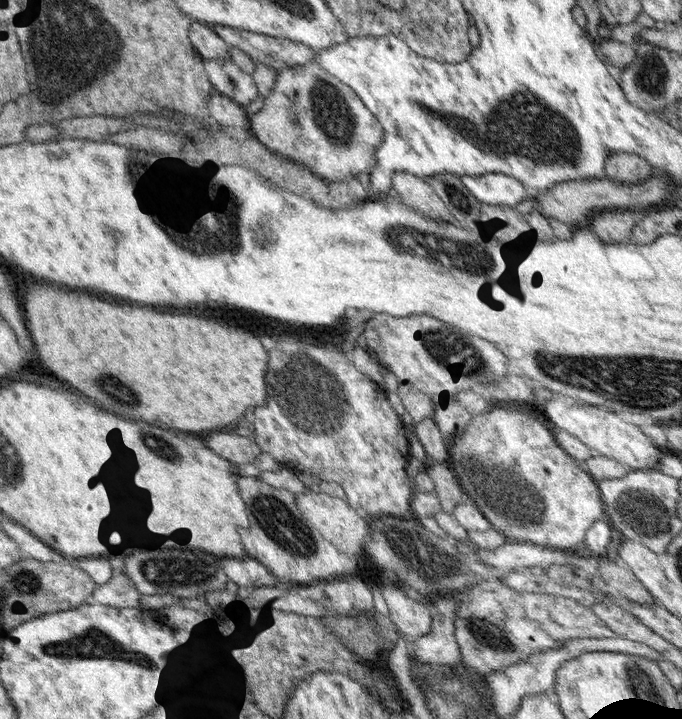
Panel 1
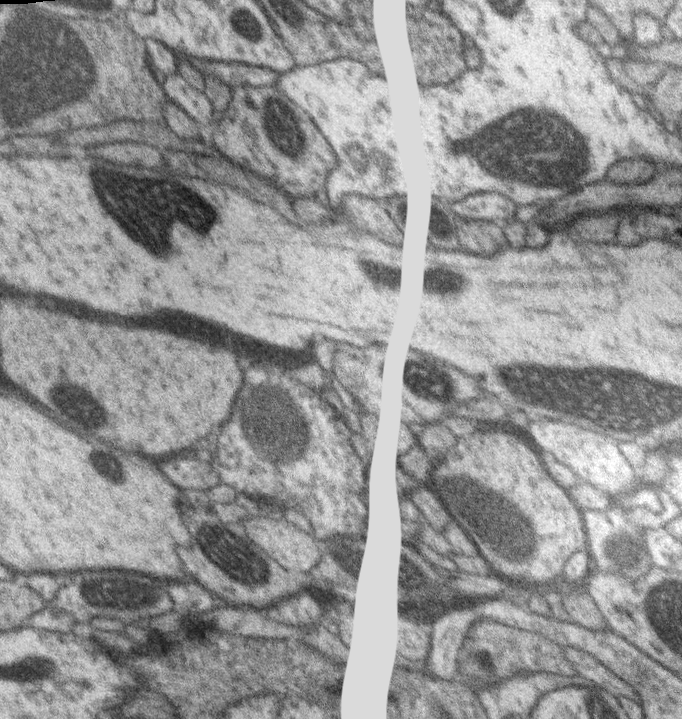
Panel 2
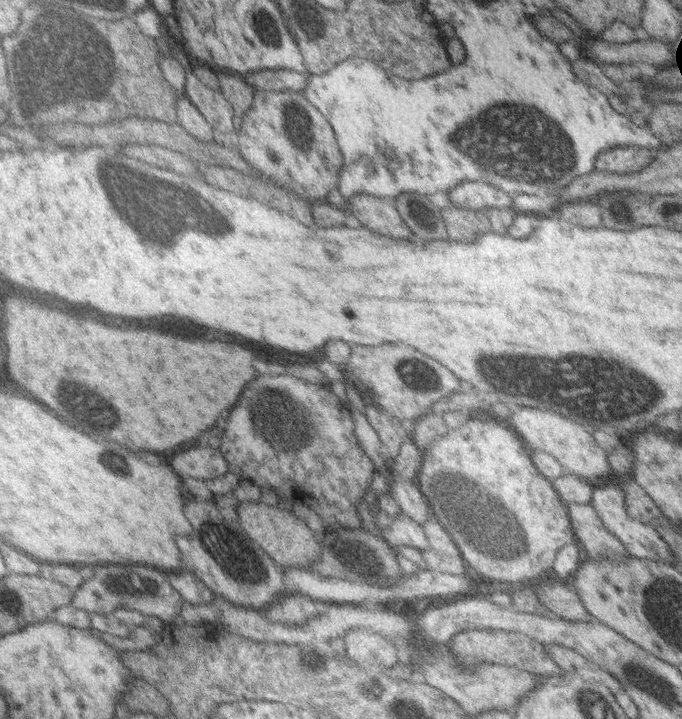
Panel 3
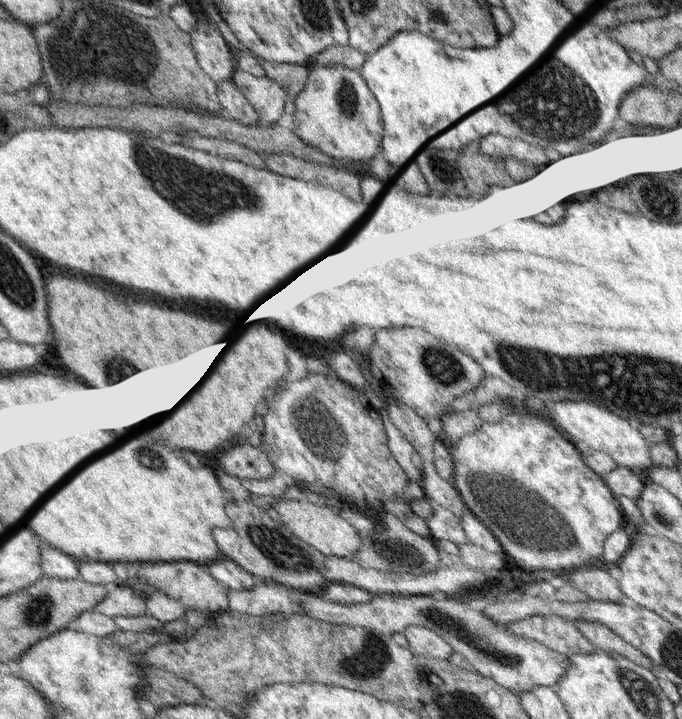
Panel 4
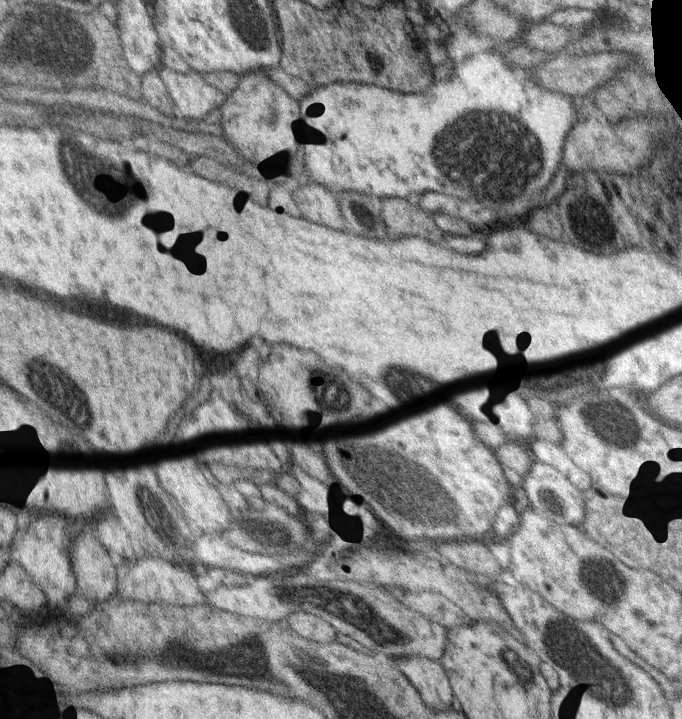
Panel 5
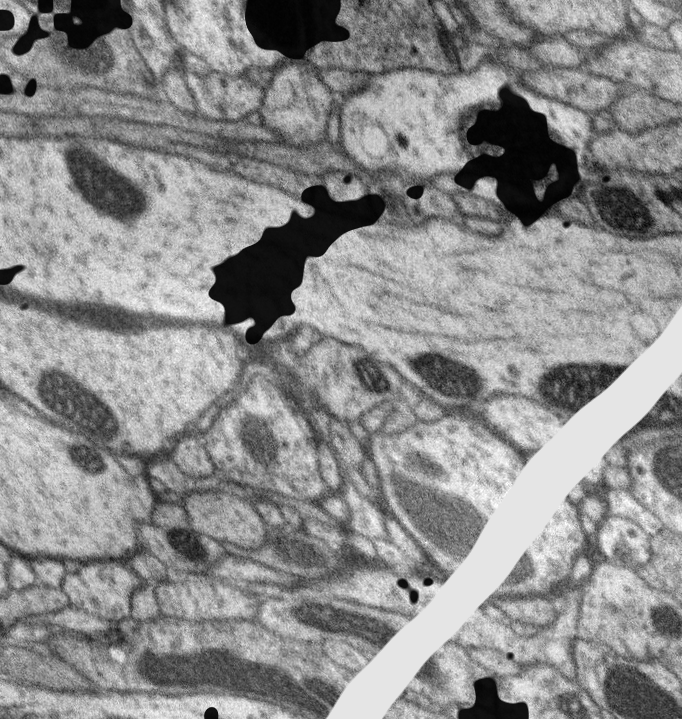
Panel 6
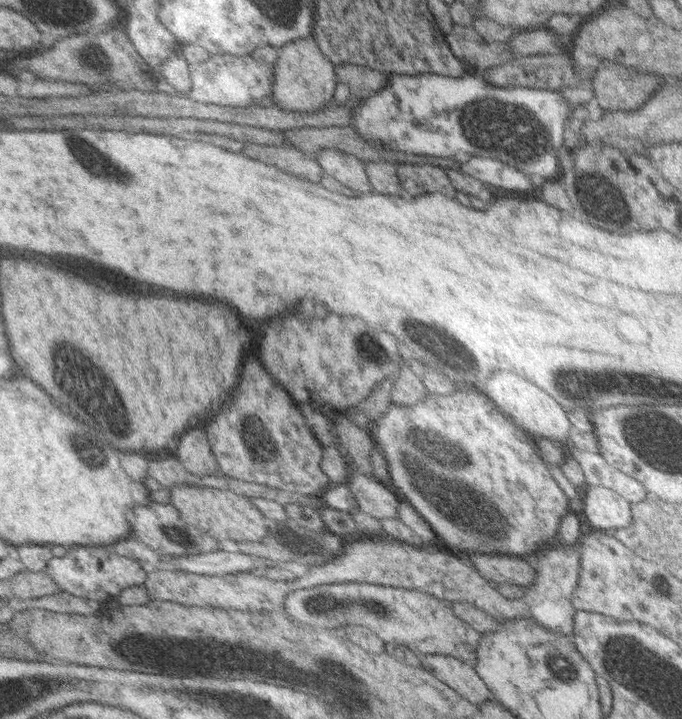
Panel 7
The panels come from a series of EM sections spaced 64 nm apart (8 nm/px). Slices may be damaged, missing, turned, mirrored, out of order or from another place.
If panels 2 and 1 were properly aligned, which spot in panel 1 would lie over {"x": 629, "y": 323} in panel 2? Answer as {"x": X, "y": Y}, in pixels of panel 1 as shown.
{"x": 653, "y": 311}

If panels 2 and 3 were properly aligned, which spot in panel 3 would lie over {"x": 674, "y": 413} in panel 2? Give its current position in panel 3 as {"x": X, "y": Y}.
{"x": 655, "y": 406}

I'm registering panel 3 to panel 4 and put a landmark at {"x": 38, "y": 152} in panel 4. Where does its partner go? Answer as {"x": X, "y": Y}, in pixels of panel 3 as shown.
{"x": 1, "y": 167}

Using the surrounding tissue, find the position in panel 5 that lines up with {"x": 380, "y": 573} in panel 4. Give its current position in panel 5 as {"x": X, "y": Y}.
{"x": 262, "y": 558}

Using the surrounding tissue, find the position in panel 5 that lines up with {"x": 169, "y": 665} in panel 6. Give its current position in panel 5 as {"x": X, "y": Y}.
{"x": 117, "y": 651}

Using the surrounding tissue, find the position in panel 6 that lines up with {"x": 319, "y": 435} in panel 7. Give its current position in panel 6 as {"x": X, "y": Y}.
{"x": 314, "y": 440}

